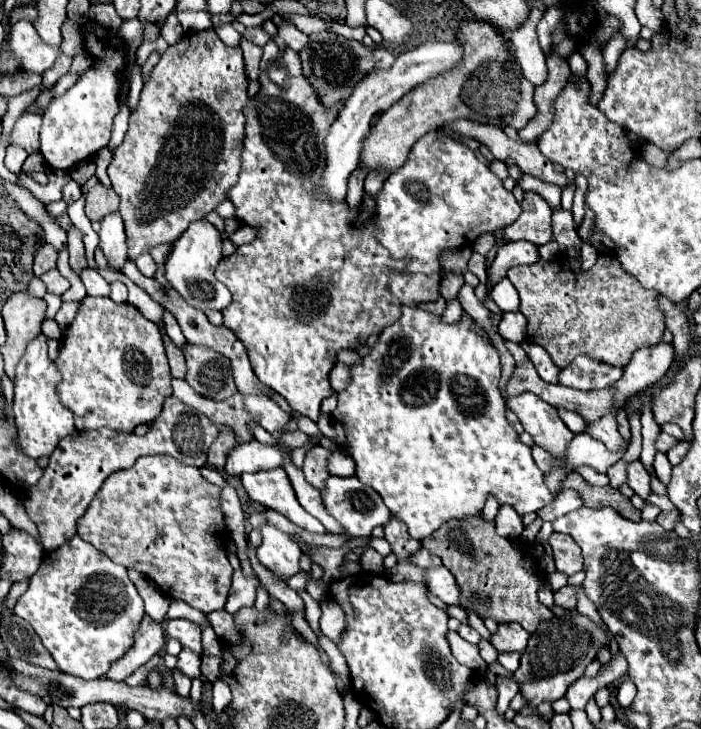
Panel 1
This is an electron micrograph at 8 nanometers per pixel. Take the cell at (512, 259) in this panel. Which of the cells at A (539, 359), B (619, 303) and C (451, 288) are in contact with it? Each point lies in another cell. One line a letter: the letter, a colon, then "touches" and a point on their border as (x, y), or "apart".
A: apart
B: touches (521, 264)
C: apart

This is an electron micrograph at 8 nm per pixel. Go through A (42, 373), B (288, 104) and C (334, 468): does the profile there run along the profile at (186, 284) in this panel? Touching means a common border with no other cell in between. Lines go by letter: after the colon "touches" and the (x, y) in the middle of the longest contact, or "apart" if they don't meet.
A: apart
B: touches (231, 297)
C: apart

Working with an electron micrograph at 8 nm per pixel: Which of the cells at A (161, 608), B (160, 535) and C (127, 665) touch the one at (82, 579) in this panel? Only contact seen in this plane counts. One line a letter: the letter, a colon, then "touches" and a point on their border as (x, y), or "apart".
A: touches (137, 591)
B: touches (101, 551)
C: touches (129, 648)

